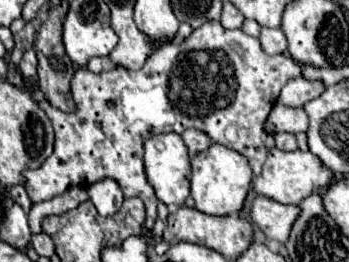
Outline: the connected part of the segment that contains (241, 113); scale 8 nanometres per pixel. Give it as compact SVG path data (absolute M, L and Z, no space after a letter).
M214 20L196 28L182 44L166 44L158 48L146 60L146 64L136 72L118 66L110 72L94 74L86 68L78 68L72 78L72 96L76 102L76 112L64 114L58 108L52 108L46 100L40 102L40 108L46 112L46 116L54 126L56 142L54 142L52 156L38 170L22 172L26 178L24 188L32 204L38 204L64 194L70 186L84 188L100 182L102 178L112 178L122 188L124 198L132 198L132 196L142 198L142 202L146 204L144 226L152 230L158 218L156 214L158 200L154 194L140 192L140 152L142 152L144 140L162 132L182 134L186 128L194 128L194 130L206 132L206 136L210 136L212 142L242 154L248 160L254 176L258 176L268 156L268 150L264 146L264 136L266 136L264 122L282 86L288 80L298 76L300 76L300 64L292 60L288 54L268 56L260 48L258 38L244 34L242 30L226 30L220 26L220 22L214 22Z

